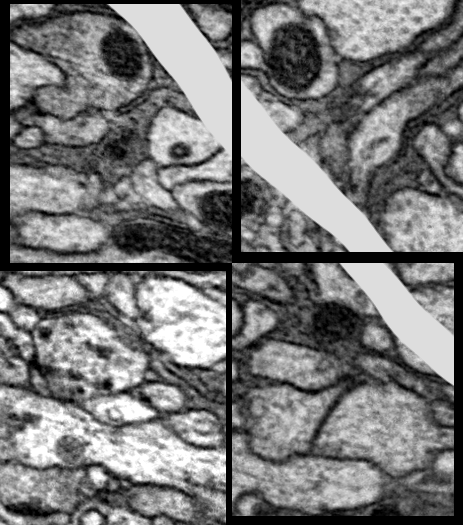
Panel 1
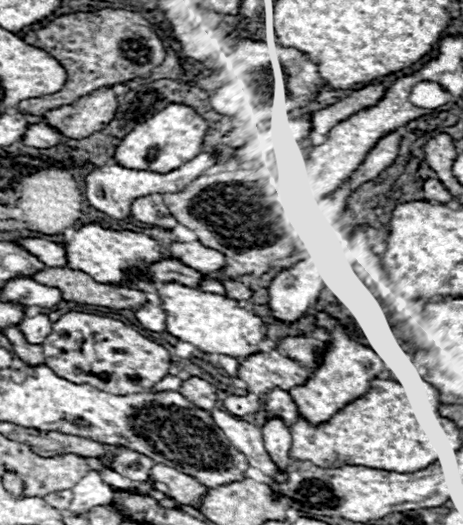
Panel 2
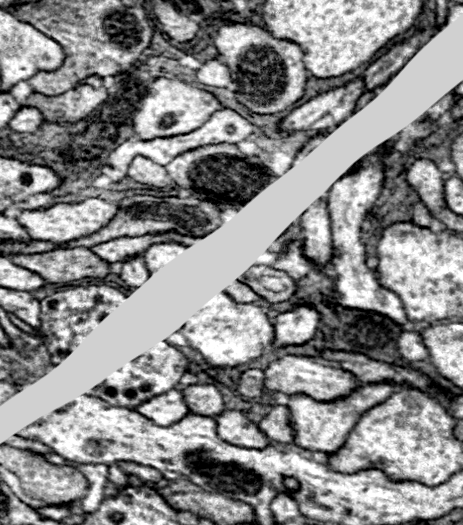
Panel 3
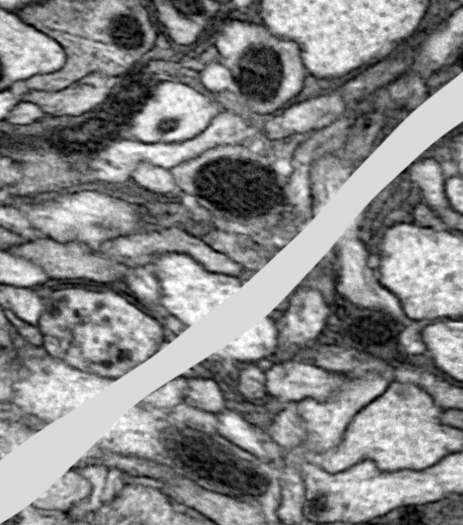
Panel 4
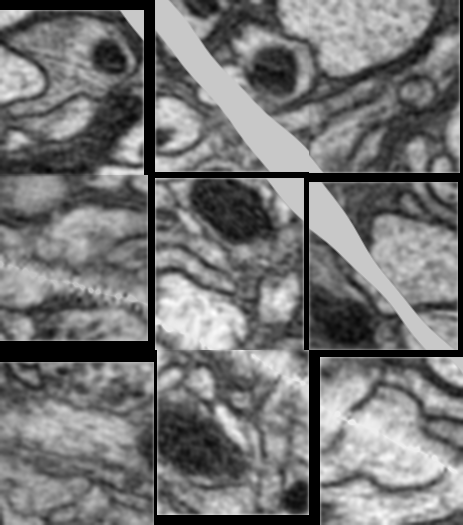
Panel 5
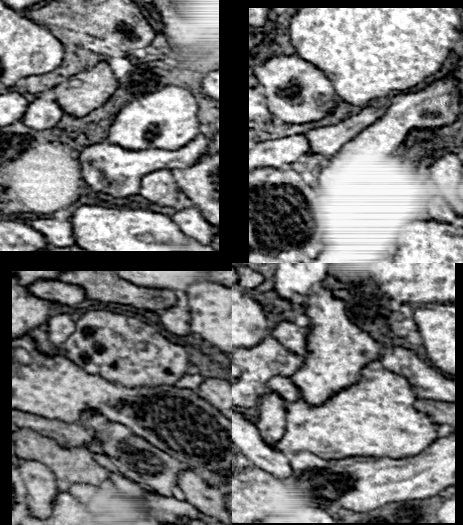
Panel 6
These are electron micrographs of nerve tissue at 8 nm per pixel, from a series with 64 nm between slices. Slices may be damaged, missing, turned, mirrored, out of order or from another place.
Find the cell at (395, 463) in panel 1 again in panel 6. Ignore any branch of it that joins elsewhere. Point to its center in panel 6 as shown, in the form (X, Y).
(377, 418)

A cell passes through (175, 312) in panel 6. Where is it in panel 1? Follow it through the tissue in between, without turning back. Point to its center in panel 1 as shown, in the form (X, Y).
(121, 292)

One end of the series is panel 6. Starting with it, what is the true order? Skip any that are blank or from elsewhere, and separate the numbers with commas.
6, 2, 5, 4, 3, 1

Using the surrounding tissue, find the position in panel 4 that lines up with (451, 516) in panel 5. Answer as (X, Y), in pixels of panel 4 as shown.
(448, 498)

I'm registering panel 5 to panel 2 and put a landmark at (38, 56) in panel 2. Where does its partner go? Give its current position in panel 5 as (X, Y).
(22, 61)

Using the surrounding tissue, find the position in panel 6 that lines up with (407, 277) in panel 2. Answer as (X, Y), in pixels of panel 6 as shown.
(390, 283)

